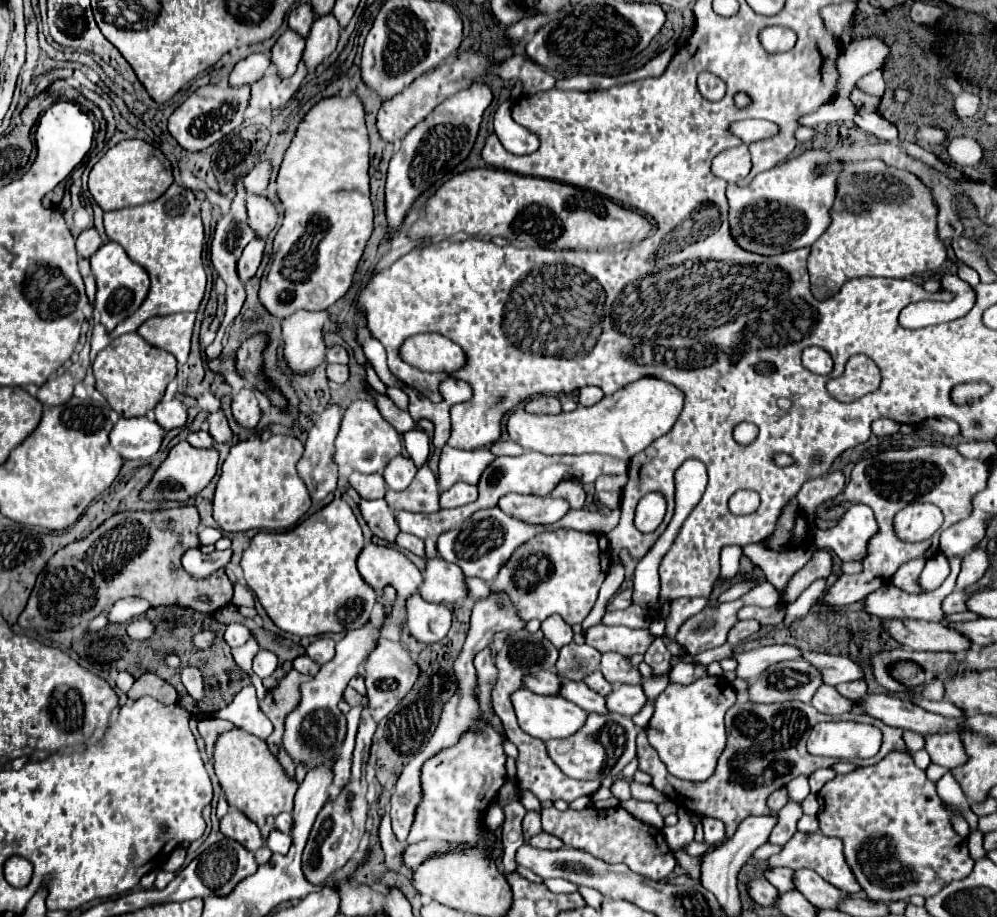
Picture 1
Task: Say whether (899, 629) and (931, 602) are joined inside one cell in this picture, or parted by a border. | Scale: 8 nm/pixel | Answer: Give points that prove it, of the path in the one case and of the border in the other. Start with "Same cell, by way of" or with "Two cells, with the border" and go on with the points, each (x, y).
Two cells, with the border (886, 619), (909, 619), (936, 622), (950, 627)

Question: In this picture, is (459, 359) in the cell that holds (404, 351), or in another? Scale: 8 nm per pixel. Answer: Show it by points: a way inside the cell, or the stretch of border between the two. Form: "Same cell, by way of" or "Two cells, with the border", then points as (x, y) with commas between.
Same cell, by way of (426, 360)

